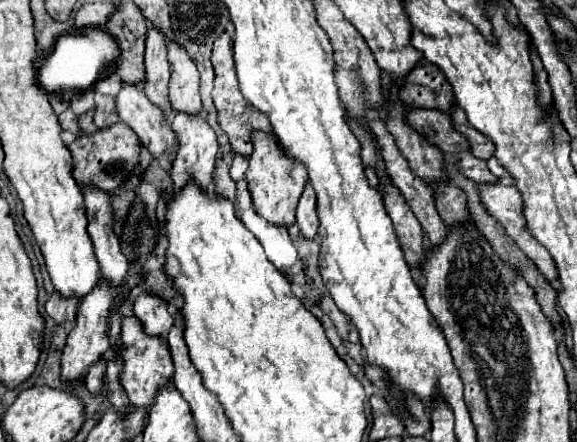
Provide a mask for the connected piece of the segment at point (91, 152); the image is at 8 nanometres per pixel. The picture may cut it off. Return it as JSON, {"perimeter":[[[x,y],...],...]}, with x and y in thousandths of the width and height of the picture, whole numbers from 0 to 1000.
{"perimeter":[[[205,276],[163,303],[139,303],[118,335],[128,357],[128,403],[135,416],[163,416],[184,434],[198,434],[198,425],[208,425],[225,398],[225,389],[239,380],[246,326],[222,281]]]}

